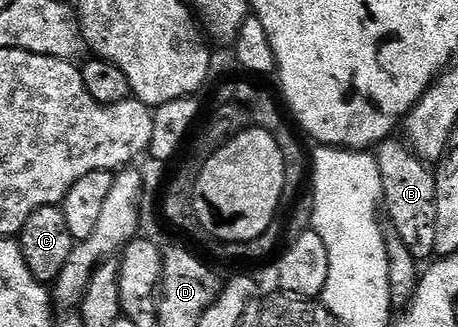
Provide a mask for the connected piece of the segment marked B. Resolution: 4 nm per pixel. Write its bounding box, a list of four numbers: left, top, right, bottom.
[375,139,435,263]

